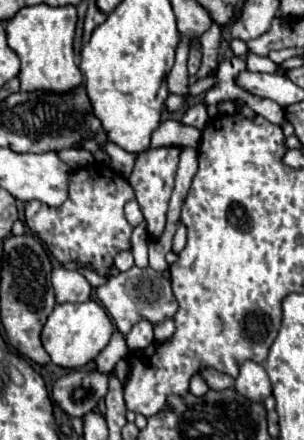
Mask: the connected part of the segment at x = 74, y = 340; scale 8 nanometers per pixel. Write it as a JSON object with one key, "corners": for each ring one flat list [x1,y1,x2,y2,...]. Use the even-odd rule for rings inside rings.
{"corners":[[92,299,84,303,60,303,48,315,48,321,42,329,42,345,52,357,52,363,58,367,80,369,98,357,98,353,108,345,112,333,114,325,100,303]]}

